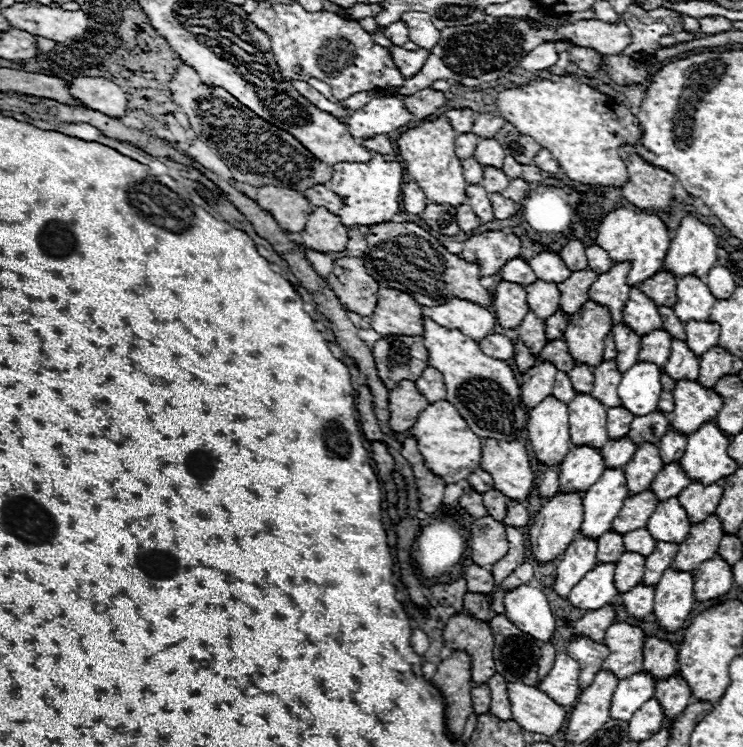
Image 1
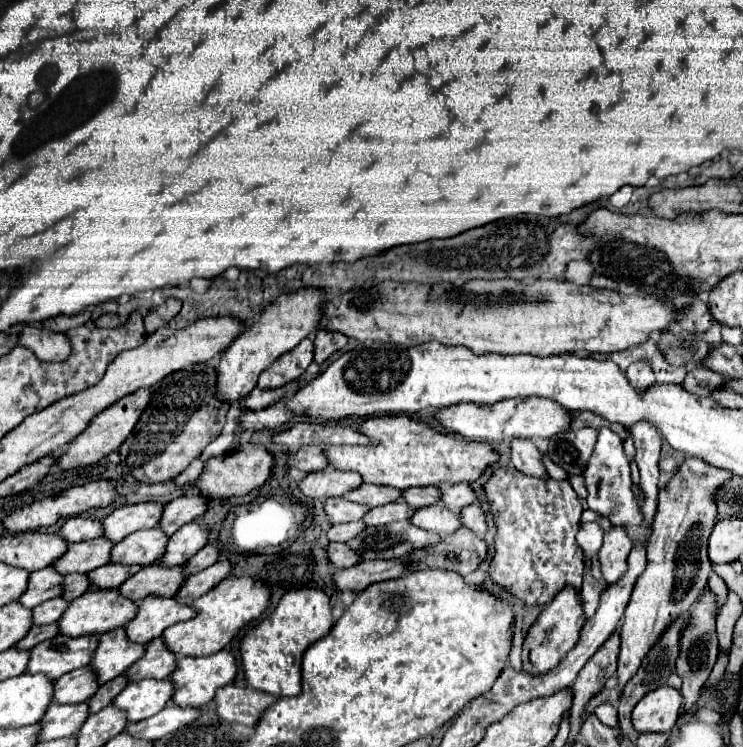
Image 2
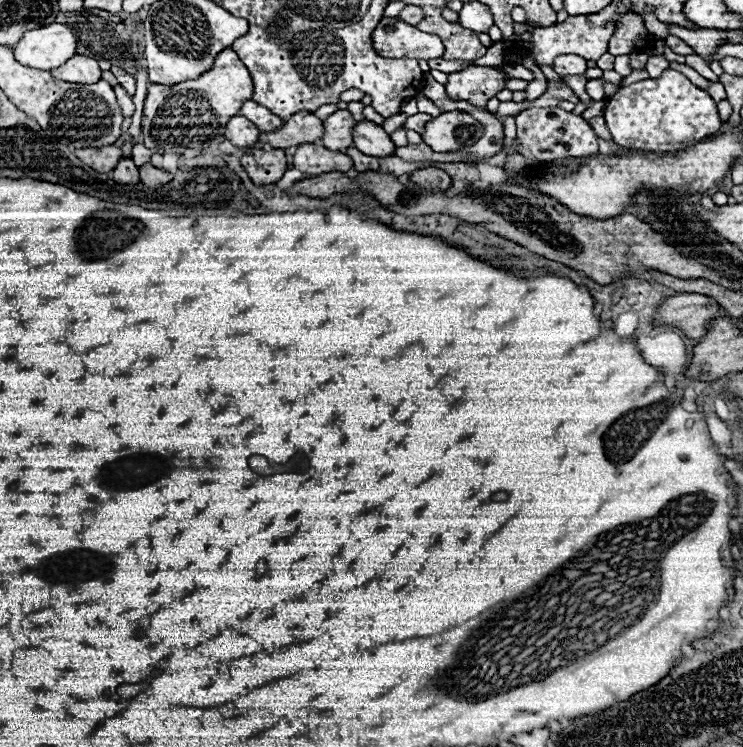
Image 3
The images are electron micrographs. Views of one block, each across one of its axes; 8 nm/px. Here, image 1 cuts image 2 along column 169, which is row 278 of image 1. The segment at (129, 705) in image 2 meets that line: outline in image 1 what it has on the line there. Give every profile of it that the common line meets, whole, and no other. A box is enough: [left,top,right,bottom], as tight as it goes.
[674,274,716,324]

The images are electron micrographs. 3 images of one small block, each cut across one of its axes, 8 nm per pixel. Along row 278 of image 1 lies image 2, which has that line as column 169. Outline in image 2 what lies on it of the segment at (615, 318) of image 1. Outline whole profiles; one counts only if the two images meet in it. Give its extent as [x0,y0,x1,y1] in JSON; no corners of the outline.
[126,596,196,644]

